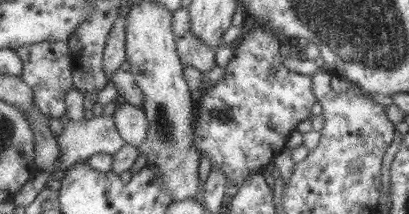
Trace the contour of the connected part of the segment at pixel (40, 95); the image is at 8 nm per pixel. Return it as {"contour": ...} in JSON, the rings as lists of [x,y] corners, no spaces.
{"contour":[[[44,41],[42,43],[30,43],[19,48],[18,54],[23,58],[24,69],[22,77],[34,88],[35,105],[39,111],[50,117],[62,117],[66,115],[66,93],[74,88],[72,70],[74,69],[74,55],[68,48],[67,41]]]}

